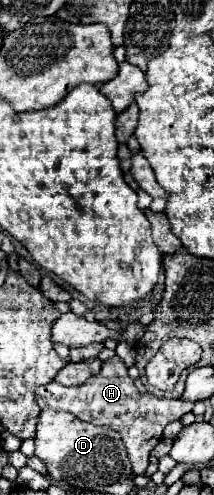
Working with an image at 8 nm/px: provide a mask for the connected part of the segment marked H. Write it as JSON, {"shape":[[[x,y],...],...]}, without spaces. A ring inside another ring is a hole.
{"shape":[[[118,356],[102,362],[102,372],[94,374],[78,388],[66,388],[66,386],[60,386],[58,382],[48,382],[44,386],[38,386],[34,396],[40,408],[62,408],[62,410],[72,412],[80,420],[118,430],[128,448],[132,468],[140,476],[146,474],[150,452],[162,440],[162,432],[166,424],[180,420],[184,414],[192,412],[194,408],[194,402],[188,402],[188,400],[180,400],[180,398],[166,400],[150,392],[138,392],[134,386],[134,380],[128,376],[128,366]]]}

